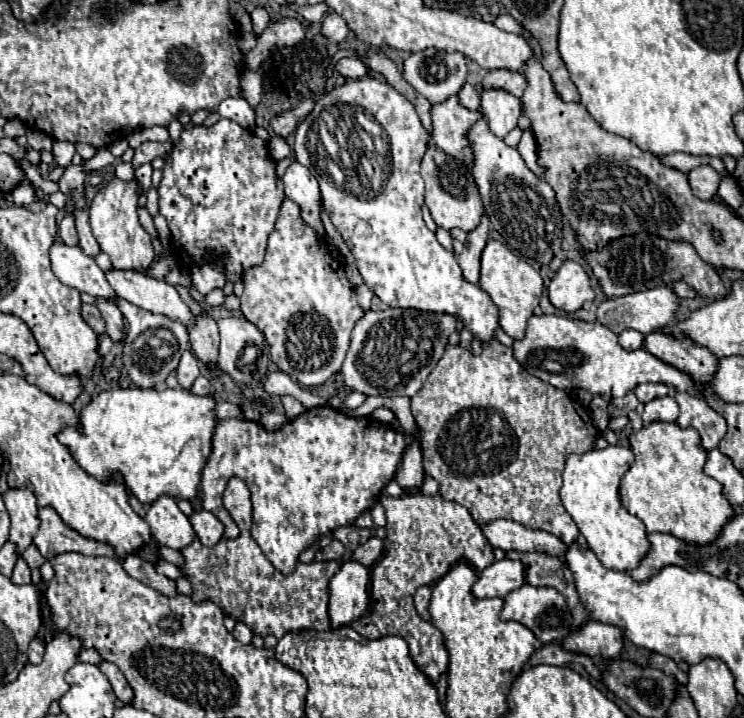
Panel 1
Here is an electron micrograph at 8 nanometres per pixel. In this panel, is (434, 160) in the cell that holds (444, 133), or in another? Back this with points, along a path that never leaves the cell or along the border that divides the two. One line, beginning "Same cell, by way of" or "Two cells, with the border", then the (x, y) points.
Two cells, with the border (432, 145), (435, 146), (435, 148), (442, 150), (444, 153), (447, 153), (448, 155), (461, 159), (463, 162), (465, 162), (465, 164), (468, 165)

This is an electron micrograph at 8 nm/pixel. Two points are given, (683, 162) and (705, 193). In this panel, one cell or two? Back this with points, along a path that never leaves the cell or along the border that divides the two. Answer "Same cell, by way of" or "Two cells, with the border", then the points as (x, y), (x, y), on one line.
Two cells, with the border (687, 174), (692, 169), (695, 169), (696, 167), (702, 165), (711, 165), (719, 174), (721, 174)

